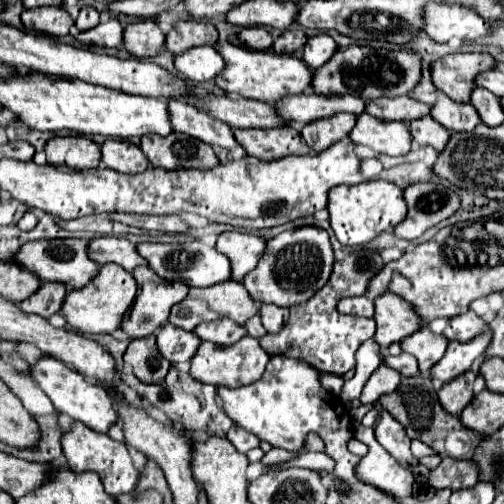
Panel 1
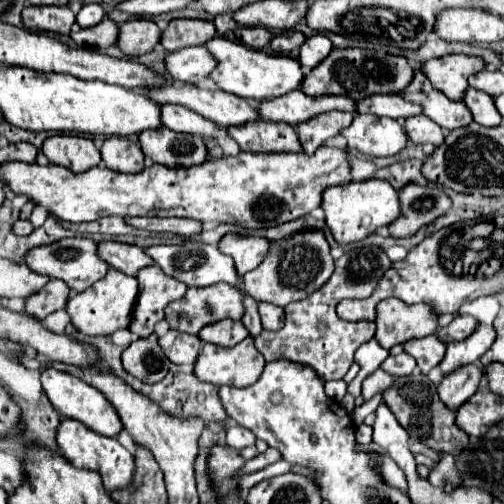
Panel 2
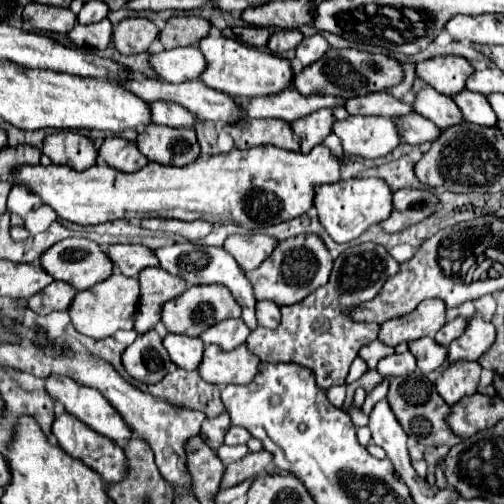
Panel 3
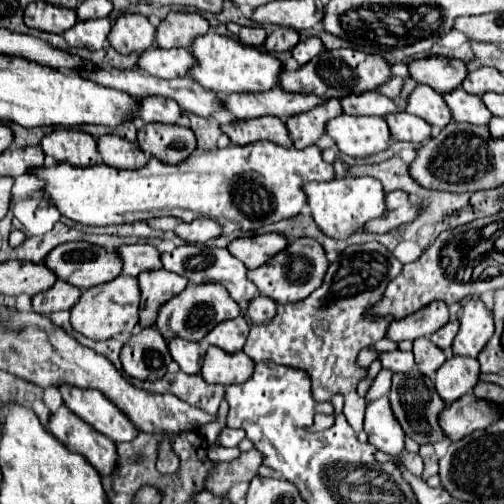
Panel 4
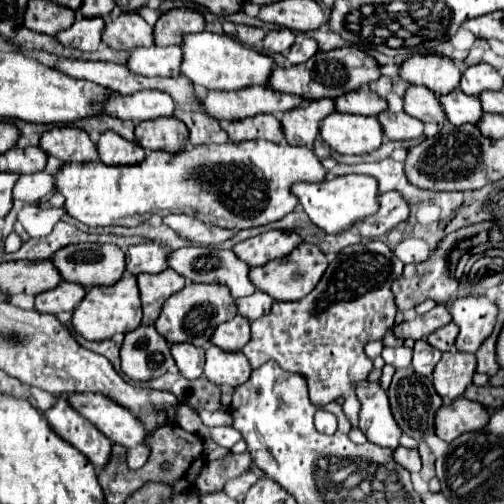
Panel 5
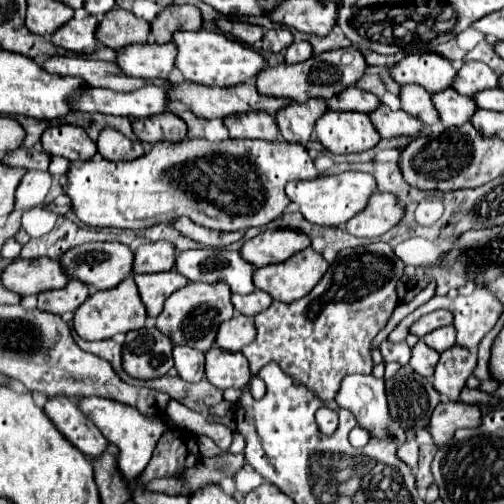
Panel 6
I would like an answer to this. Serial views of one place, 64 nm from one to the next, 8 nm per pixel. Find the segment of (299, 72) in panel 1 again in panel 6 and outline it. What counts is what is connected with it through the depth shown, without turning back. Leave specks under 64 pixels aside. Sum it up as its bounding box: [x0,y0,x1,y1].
[174,30,266,88]

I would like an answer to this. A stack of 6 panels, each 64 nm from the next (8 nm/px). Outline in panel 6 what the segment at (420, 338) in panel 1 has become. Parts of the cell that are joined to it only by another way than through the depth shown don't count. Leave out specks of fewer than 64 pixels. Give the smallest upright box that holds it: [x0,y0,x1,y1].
[410,340,438,376]

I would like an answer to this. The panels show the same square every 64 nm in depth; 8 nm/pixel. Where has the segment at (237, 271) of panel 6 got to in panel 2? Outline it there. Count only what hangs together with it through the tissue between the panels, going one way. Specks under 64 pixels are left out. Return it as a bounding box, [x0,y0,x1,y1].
[144,242,262,336]

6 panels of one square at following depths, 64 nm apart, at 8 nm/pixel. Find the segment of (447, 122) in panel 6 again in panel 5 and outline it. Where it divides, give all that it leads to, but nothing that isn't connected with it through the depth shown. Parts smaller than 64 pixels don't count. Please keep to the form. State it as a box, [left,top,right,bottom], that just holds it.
[438,88,484,124]

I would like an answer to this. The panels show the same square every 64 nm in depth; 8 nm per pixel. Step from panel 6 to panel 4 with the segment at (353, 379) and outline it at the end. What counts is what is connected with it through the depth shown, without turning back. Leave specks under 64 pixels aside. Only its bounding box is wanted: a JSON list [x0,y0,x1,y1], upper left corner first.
[364,396,404,456]

